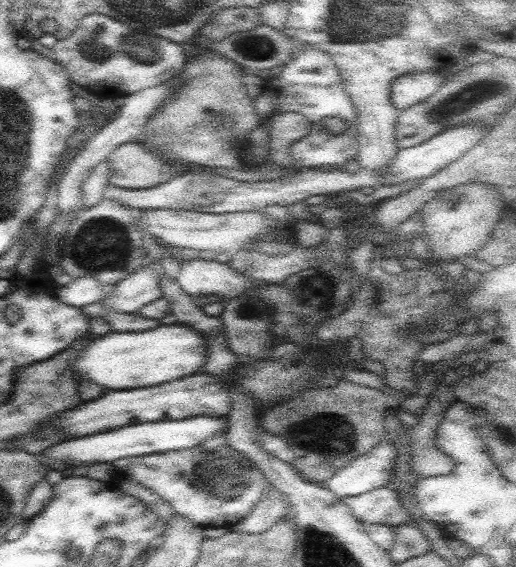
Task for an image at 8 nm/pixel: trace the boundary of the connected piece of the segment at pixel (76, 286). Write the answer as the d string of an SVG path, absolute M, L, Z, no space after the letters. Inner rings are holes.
M91 276L73 279L67 286L57 287L55 291L55 297L59 301L76 308L102 301L107 292L104 283Z

